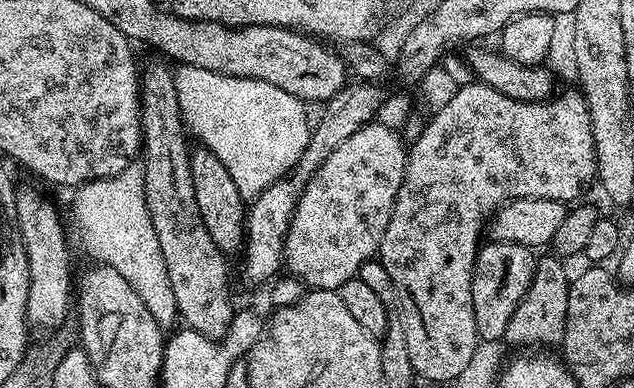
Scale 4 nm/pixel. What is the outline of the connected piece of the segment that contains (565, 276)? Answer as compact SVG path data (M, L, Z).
M555 255L541 256L536 263L536 274L514 315L510 315L510 323L506 323L503 335L505 342L520 347L548 347L544 345L563 346L566 331L566 315L568 314L568 286L570 273L564 270L565 262Z

